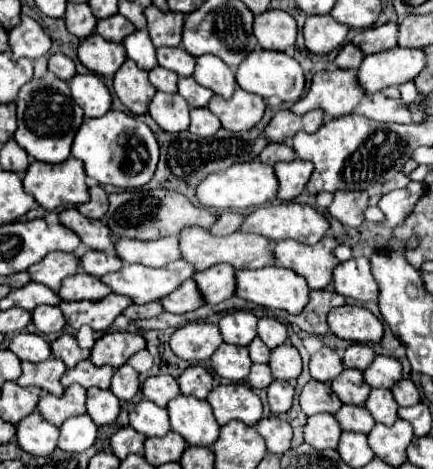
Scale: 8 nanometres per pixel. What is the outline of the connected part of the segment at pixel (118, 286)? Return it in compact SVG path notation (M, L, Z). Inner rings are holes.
M179 259L165 267L125 265L115 273L107 273L105 277L101 277L101 281L107 283L113 293L131 297L141 305L173 293L173 289L177 289L181 281L191 279L195 273L197 271L193 269L193 265L189 265L189 261Z

